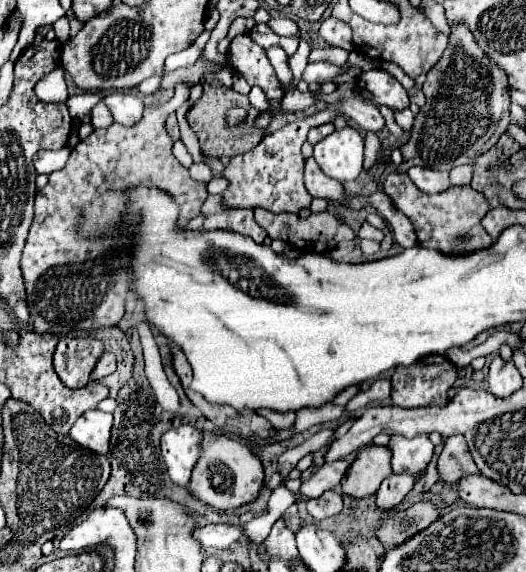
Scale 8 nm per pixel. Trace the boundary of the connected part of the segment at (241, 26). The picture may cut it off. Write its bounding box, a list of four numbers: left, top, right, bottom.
[229,17,255,39]

